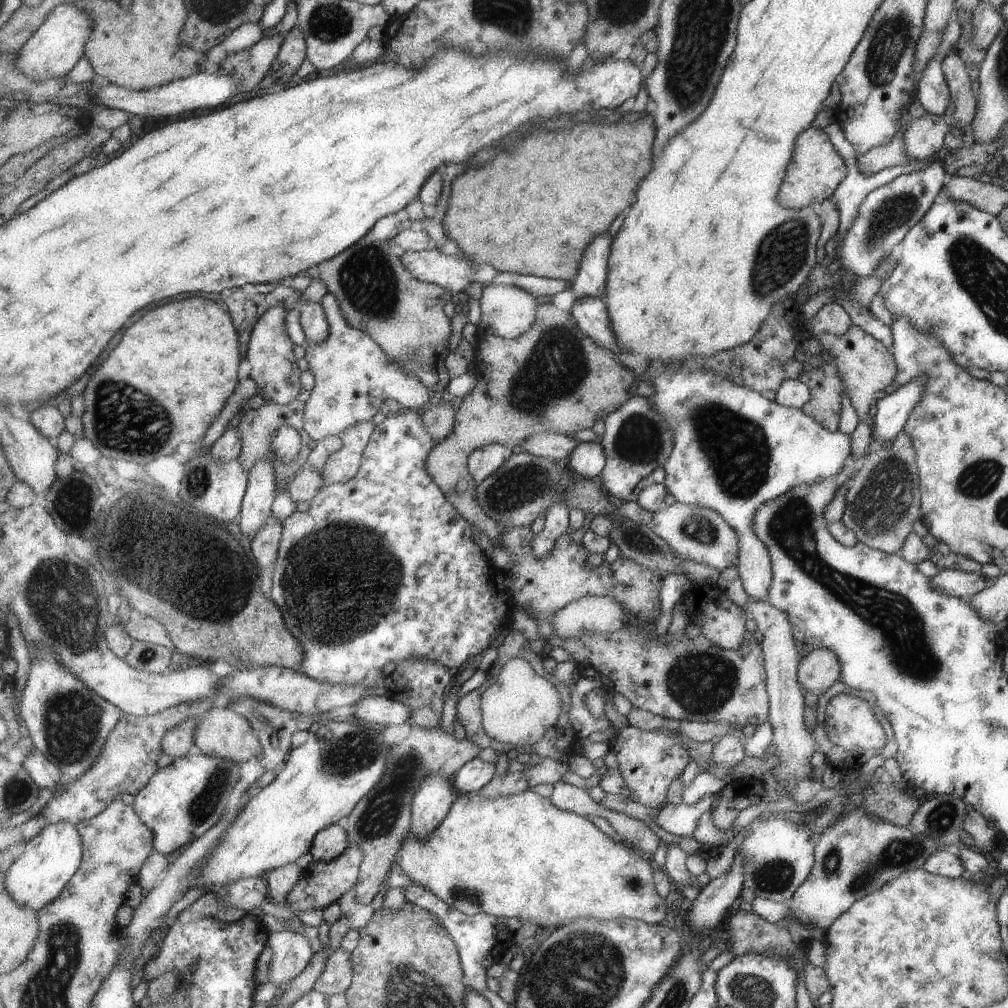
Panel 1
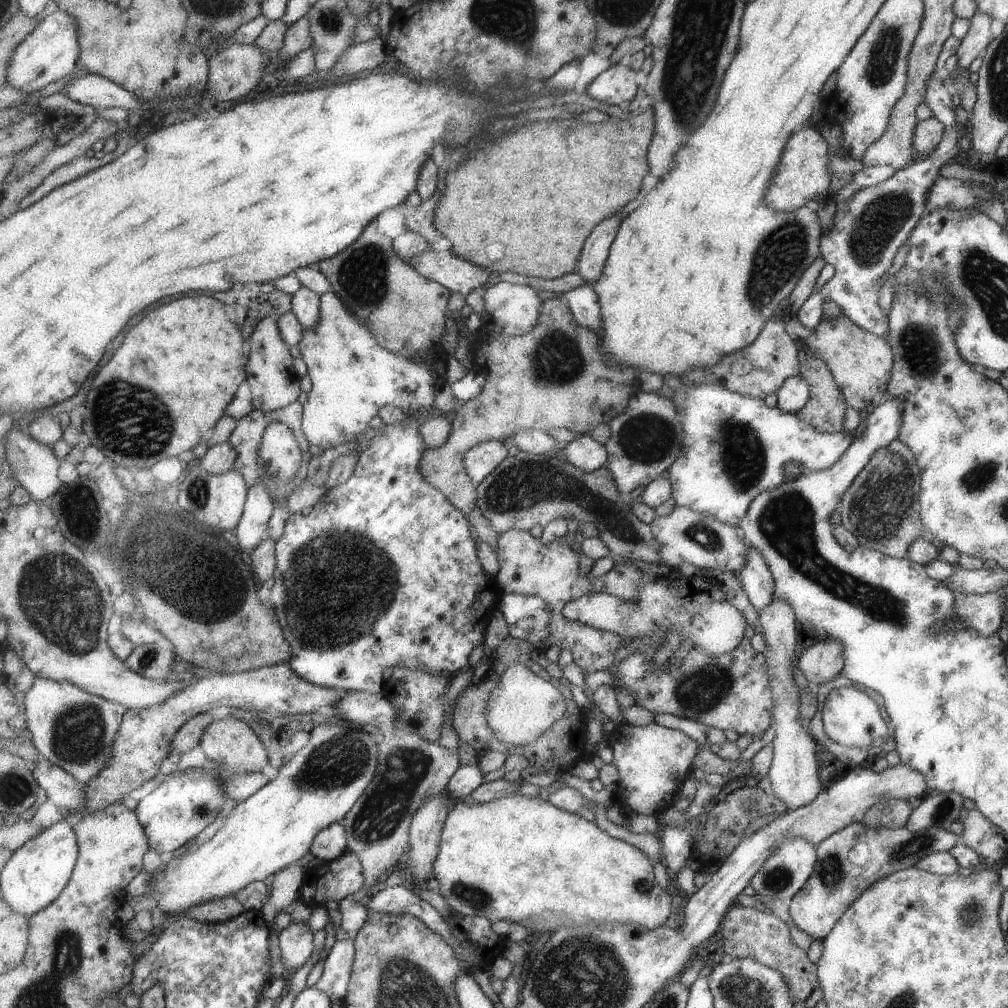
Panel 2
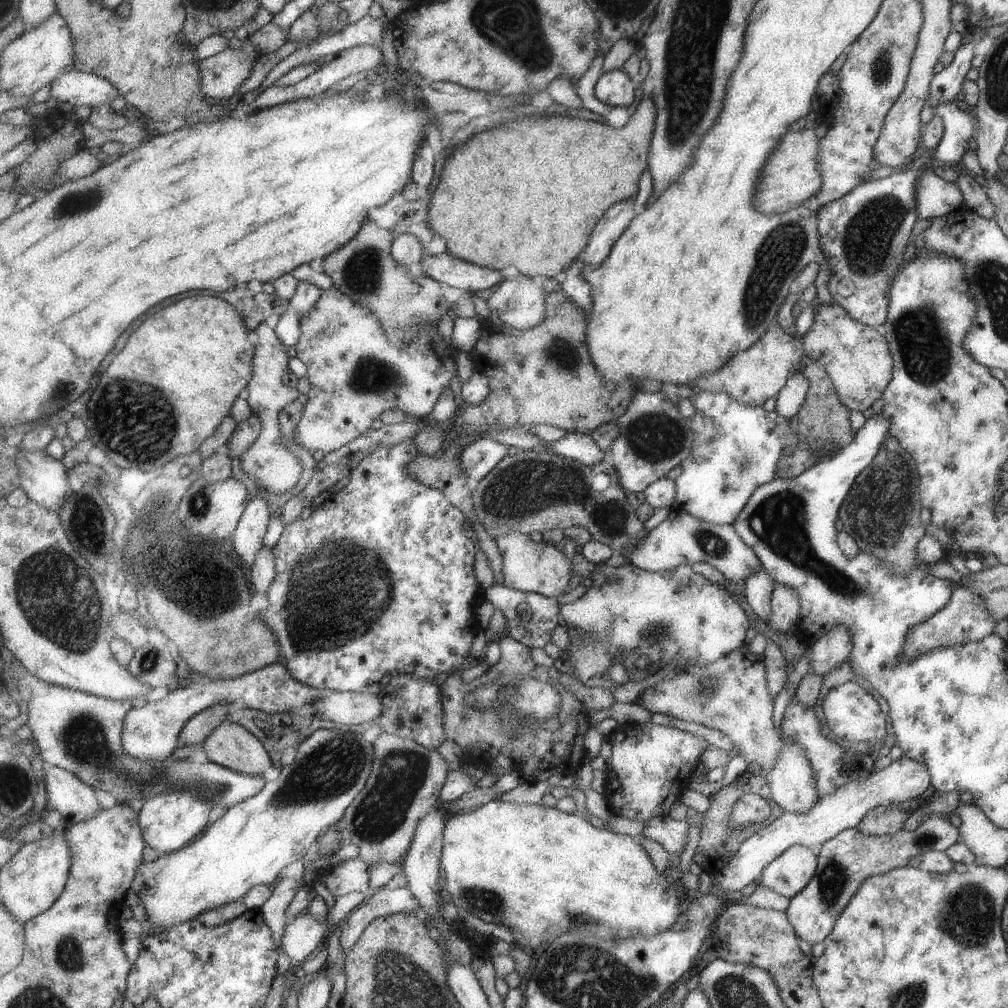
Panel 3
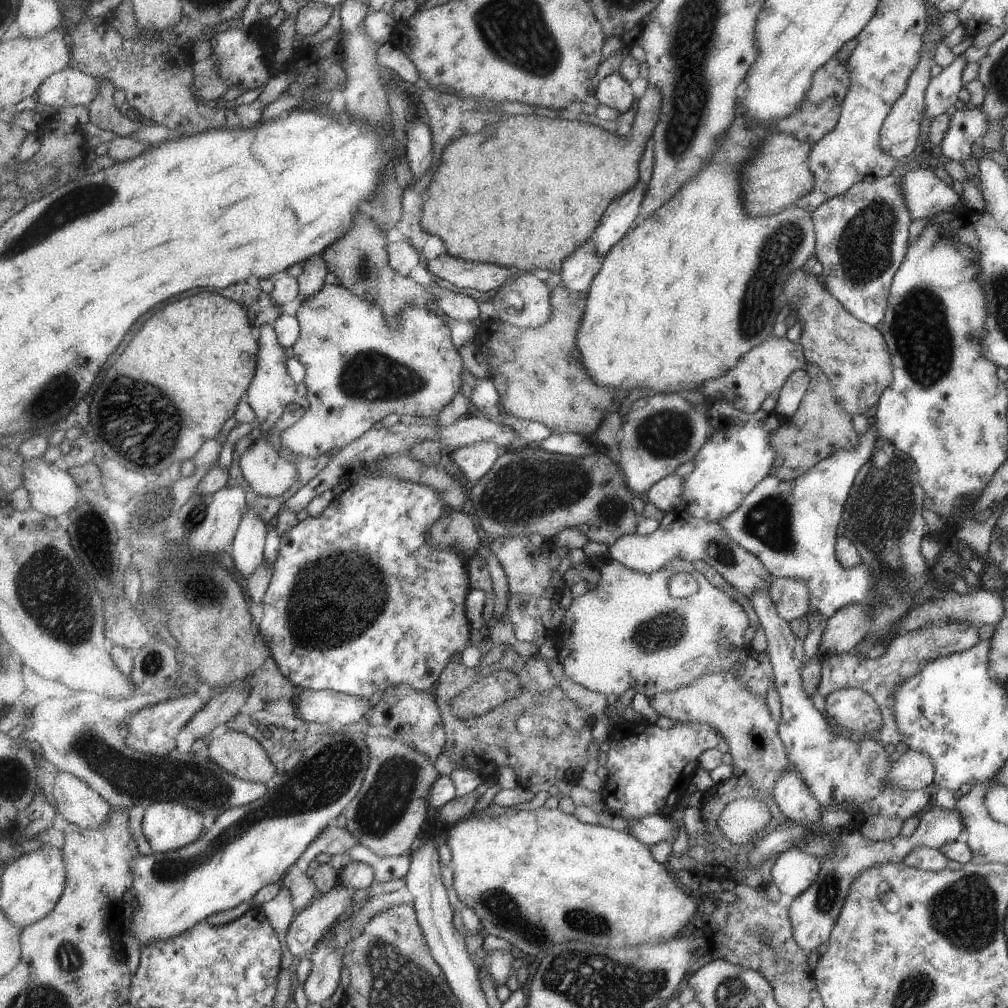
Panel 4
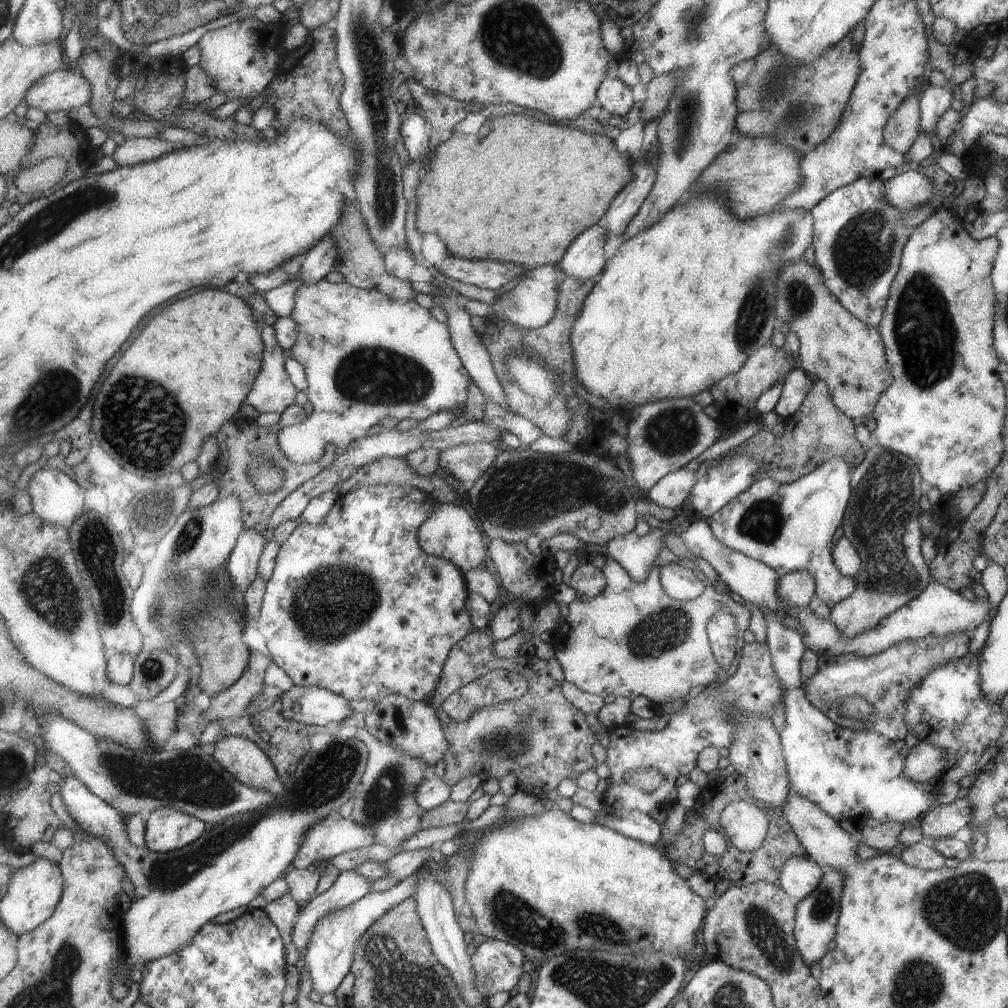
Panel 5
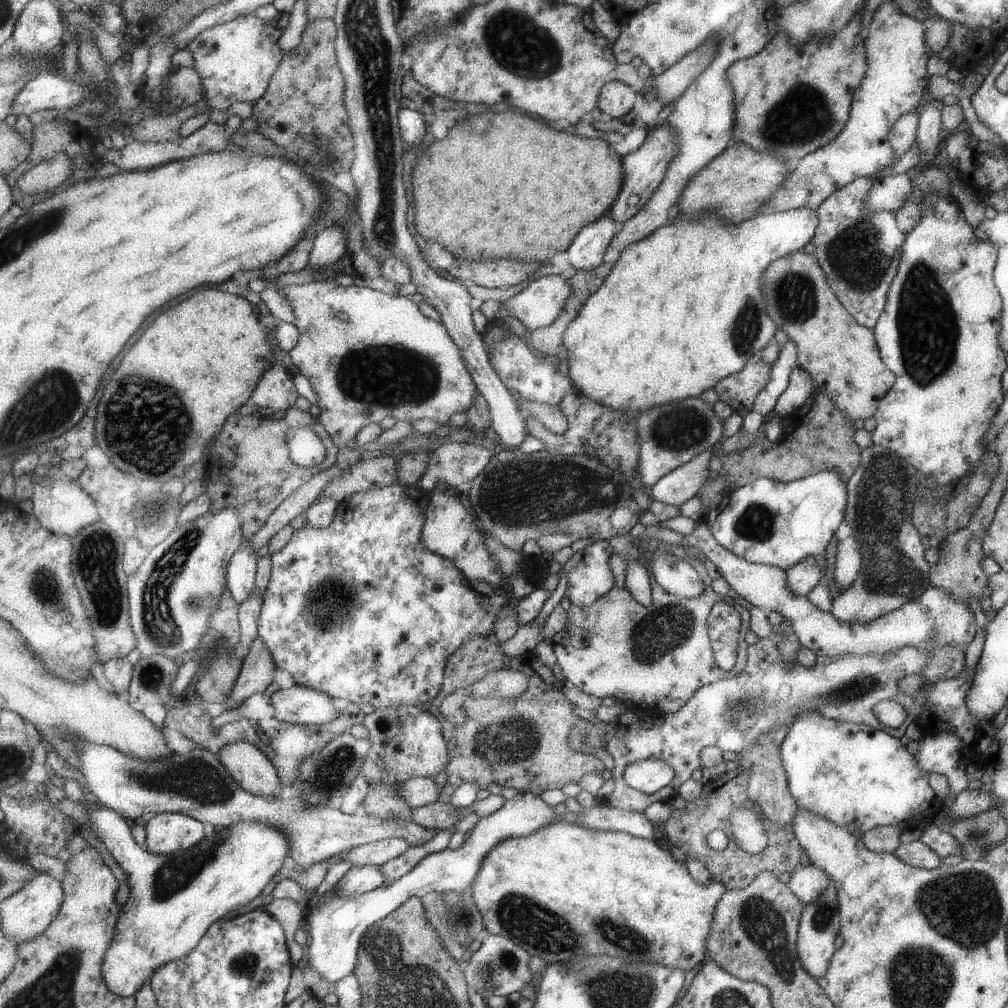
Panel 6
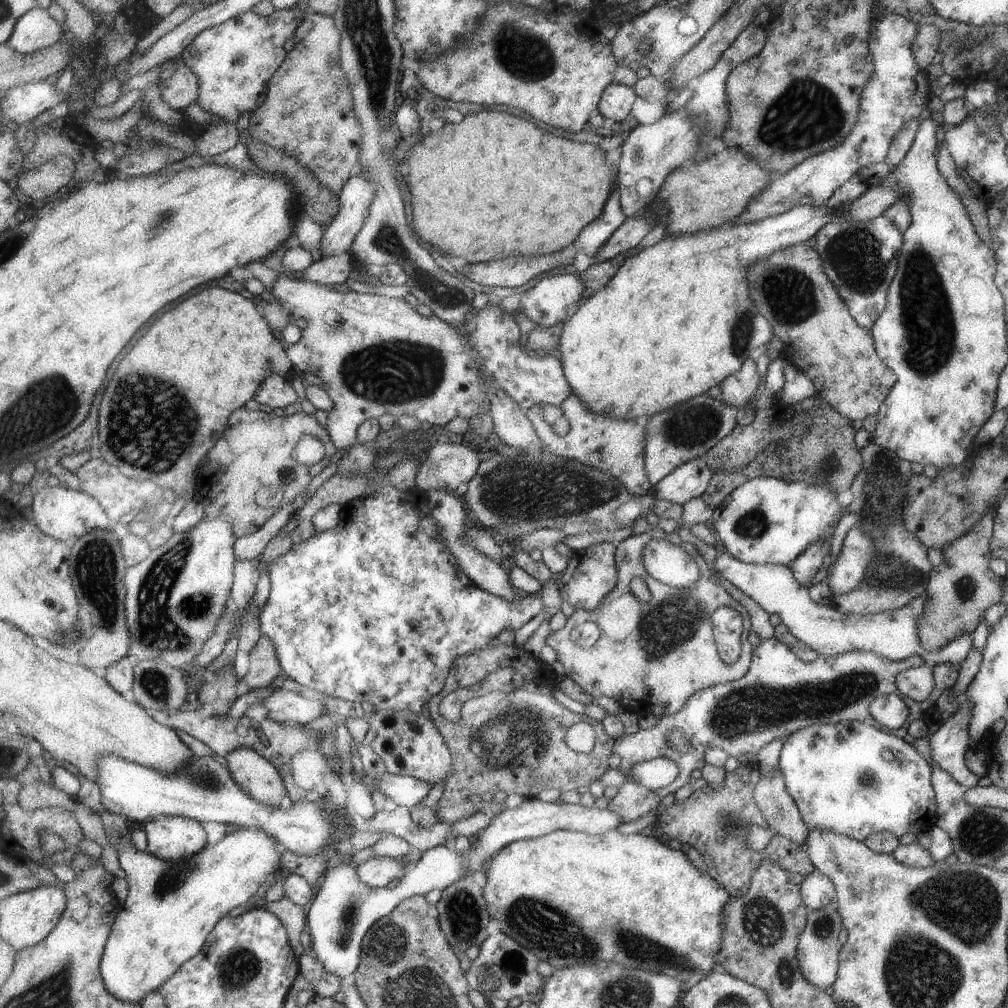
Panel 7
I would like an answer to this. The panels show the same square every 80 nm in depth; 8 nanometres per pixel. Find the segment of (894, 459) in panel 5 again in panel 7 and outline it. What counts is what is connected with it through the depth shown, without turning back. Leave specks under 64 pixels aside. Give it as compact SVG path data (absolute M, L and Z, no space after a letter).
M870 440L862 448L862 470L858 472L854 482L848 488L851 492L851 502L847 506L847 512L854 512L860 516L855 526L874 540L874 558L870 561L867 576L864 577L859 587L854 591L832 596L830 606L840 613L870 615L893 611L925 594L926 584L929 582L933 566L927 558L926 545L903 526L902 508L906 497L906 482L913 474L911 466L905 466L905 464L907 464L905 459L891 452L891 449L880 447Z

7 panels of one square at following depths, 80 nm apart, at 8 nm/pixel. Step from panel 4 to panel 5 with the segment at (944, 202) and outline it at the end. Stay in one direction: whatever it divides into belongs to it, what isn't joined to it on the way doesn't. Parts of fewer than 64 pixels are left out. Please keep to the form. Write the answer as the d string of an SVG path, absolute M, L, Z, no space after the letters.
M906 168L887 179L884 184L884 198L902 212L925 204L934 191L930 179L919 170L911 171Z

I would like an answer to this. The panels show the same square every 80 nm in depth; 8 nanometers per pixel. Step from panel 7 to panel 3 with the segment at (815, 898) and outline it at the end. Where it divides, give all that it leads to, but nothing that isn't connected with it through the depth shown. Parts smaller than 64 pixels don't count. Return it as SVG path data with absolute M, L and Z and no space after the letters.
M793 844L771 860L757 879L757 884L786 899L791 899L815 874L816 857L808 847Z

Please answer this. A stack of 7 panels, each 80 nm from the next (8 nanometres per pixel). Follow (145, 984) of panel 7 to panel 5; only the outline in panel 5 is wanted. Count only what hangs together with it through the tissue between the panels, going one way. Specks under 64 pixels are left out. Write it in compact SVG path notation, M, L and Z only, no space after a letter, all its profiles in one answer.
M356 736L345 740L335 738L327 749L309 752L300 760L298 768L291 773L290 781L285 785L286 794L277 795L275 803L269 807L260 807L257 811L237 814L221 824L207 828L203 836L182 850L166 853L151 851L147 846L139 847L131 844L125 826L126 817L114 806L91 792L91 789L77 776L56 781L56 787L73 820L85 832L101 837L114 850L117 860L125 867L129 878L135 880L134 898L124 913L118 963L112 970L114 996L121 1000L129 994L131 967L137 967L142 972L152 961L181 952L192 943L207 923L214 922L215 918L223 913L247 906L271 883L285 876L295 856L298 855L309 828L327 815L337 812L351 798L366 774L369 759L370 748L365 741L359 740Z

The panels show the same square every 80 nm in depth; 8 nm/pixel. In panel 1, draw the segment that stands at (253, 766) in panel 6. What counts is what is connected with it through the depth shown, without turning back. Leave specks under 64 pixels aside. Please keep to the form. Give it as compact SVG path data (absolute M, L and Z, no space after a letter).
M229 706L225 708L214 707L207 710L207 713L200 718L201 722L197 724L195 730L195 745L204 754L211 756L223 756L235 762L247 762L253 756L259 758L261 755L261 742L259 733L253 730L251 722L245 716L239 714Z

